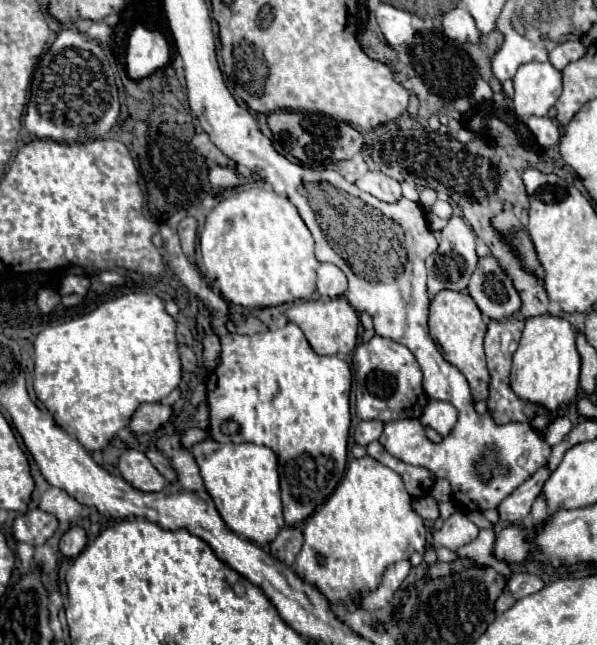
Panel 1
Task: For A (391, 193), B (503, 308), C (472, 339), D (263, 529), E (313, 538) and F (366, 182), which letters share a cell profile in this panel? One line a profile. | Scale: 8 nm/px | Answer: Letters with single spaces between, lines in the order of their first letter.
A F
B
C
D
E

